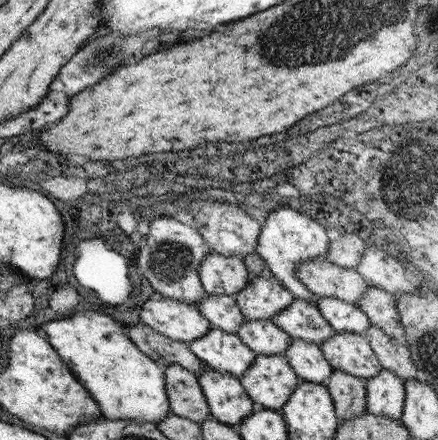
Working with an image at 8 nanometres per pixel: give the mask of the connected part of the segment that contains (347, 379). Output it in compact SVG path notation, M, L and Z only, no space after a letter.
M333 369L326 386L334 398L334 409L340 420L348 421L359 417L368 408L367 383L364 378Z

